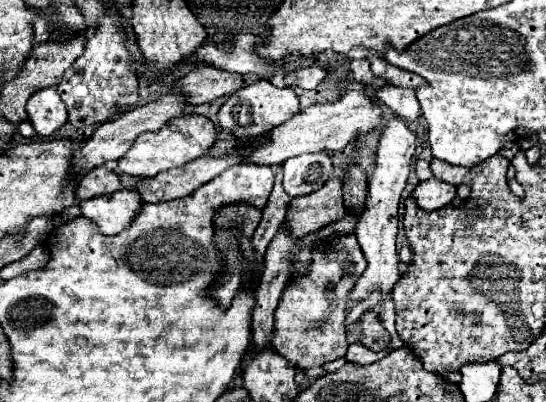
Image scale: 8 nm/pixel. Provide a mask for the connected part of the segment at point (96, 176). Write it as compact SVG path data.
M94 167L78 181L76 201L82 203L82 201L88 201L88 199L94 199L100 195L114 193L118 189L122 189L120 175L116 175L114 171L110 171L106 167Z

